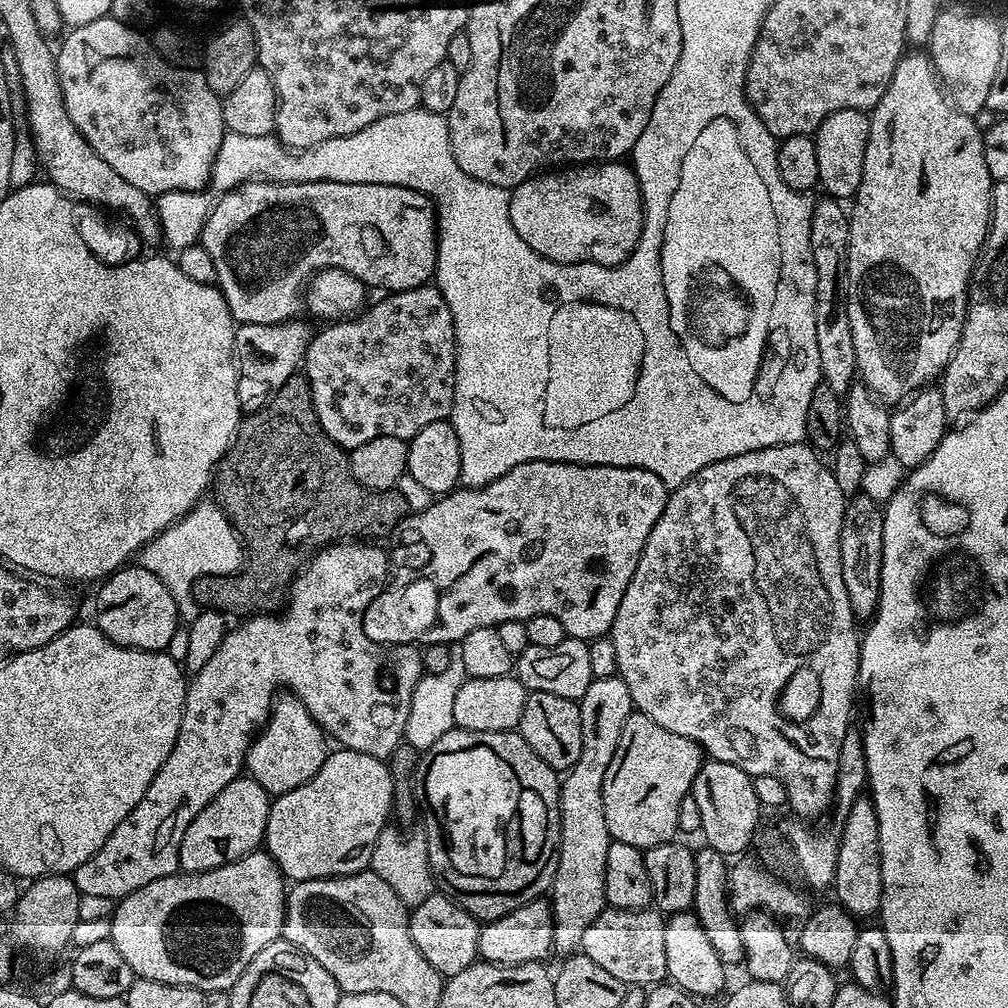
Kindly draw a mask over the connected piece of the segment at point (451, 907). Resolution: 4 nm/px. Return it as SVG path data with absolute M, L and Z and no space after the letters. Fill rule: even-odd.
M433 891L420 904L411 909L408 917L410 938L414 938L414 946L422 950L422 958L434 966L440 975L447 978L454 974L462 974L462 970L477 963L480 951L478 940L480 938L481 921L469 914L462 906L458 906L443 892Z

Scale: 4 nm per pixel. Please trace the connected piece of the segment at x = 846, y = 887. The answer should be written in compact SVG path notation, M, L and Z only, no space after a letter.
M861 796L852 803L841 825L839 860L832 883L835 899L841 908L862 919L877 915L882 898L881 842L878 838L877 814L869 797Z

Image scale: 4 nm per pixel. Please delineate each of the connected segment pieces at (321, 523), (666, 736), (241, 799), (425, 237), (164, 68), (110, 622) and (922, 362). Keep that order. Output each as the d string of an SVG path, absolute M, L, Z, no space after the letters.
M303 374L292 376L275 394L268 399L268 403L260 409L259 412L253 412L245 415L240 421L240 430L233 440L231 448L221 458L219 464L216 465L214 473L214 492L216 488L215 503L220 505L222 511L228 513L228 521L232 527L236 529L236 535L240 537L243 547L246 549L247 560L241 567L240 571L230 576L209 576L207 579L196 581L196 585L192 588L192 597L195 598L197 604L204 610L215 610L225 614L240 616L239 618L247 618L249 616L259 616L261 614L276 614L282 608L281 594L287 593L291 589L292 581L300 575L302 569L312 559L314 553L330 544L347 541L349 538L380 538L376 536L384 536L395 533L399 528L401 520L409 515L406 506L406 498L402 498L402 494L398 490L389 490L387 492L372 492L366 486L362 486L362 482L358 482L354 478L354 474L348 465L348 452L341 448L340 445L334 443L326 434L326 430L322 430L318 414L314 410L314 402L312 401L312 391L308 385L308 378Z
M633 711L632 716L626 718L626 726L622 726L622 738L618 738L618 750L614 750L614 758L610 758L610 770L606 770L602 786L606 826L613 841L641 850L669 843L678 832L678 806L682 806L682 798L691 793L694 778L705 759L704 749L695 740L682 738L682 734L670 734L670 730L662 730L654 718Z
M247 774L237 776L230 786L218 790L218 794L201 810L198 818L186 826L180 847L180 868L186 872L205 872L226 866L247 852L257 851L266 830L269 803L268 792L262 790L256 780Z
M248 180L244 184L239 184L237 188L231 188L226 193L223 193L217 199L216 203L208 210L208 217L204 223L204 229L199 238L199 243L203 244L206 254L210 254L210 259L214 262L214 270L218 270L218 278L216 284L219 287L220 293L226 298L226 306L230 310L233 321L237 325L242 324L283 324L286 320L299 317L302 312L302 297L306 291L306 282L311 280L316 273L321 272L323 268L341 268L346 270L346 274L354 274L358 279L364 283L369 289L385 288L385 293L391 294L393 292L405 292L406 290L414 290L418 286L429 283L437 275L438 272L438 251L436 248L436 233L438 231L436 226L436 210L437 205L433 204L423 192L419 192L417 188L407 188L406 186L394 186L393 184L385 184L383 182L373 182L371 184L351 184L350 182L274 182L273 180Z
M109 14L67 33L69 36L55 49L66 114L70 114L70 122L78 126L82 138L94 146L98 158L147 196L155 198L163 192L203 189L209 183L212 163L226 131L221 97L210 90L203 71L175 68L166 63L151 43L136 32L139 31L133 25L118 22Z
M138 562L129 563L99 585L96 592L96 617L94 623L110 642L127 648L147 652L163 652L167 649L174 630L181 623L180 611L176 608L170 590L162 586L162 578L150 574Z
M912 50L901 56L896 72L892 76L891 82L886 86L886 94L882 94L882 98L871 109L868 121L870 122L870 134L866 142L866 162L862 166L862 182L858 186L854 203L850 208L848 217L848 225L850 226L850 250L848 251L848 313L850 314L850 330L854 334L854 354L856 355L856 371L862 383L868 387L874 395L880 400L887 402L889 405L896 406L908 399L909 396L917 393L922 388L927 388L933 382L939 381L944 367L950 362L950 358L956 352L956 347L960 341L960 335L964 329L964 319L968 313L968 282L972 278L972 265L975 264L980 257L980 250L984 246L984 240L988 237L988 225L992 223L992 186L993 179L990 170L986 170L986 154L982 154L982 142L984 134L982 128L975 124L973 117L968 116L960 108L952 103L947 92L944 91L944 85L941 84L939 76L936 75L936 68L932 64L931 55L924 56L920 50Z

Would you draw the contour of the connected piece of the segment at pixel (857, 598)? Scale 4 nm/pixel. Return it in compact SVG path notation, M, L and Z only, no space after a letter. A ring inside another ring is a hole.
M858 494L845 505L843 528L840 531L839 558L842 560L842 580L853 616L867 621L875 615L881 594L882 526L884 515L881 505L866 494Z

